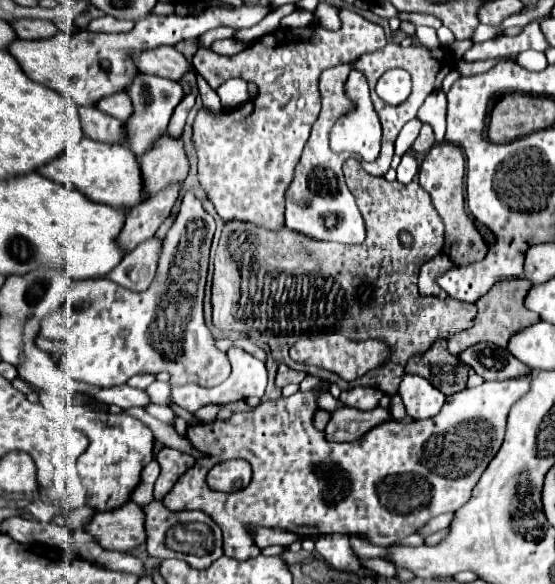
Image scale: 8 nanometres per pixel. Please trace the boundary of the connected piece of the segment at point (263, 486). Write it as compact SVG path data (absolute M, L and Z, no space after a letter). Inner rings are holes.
M527 374L525 378L483 382L477 388L461 390L447 398L445 406L435 418L413 422L383 422L369 430L361 440L347 444L329 442L327 436L315 430L311 424L311 418L318 409L317 394L328 391L329 386L327 380L321 379L310 391L298 391L289 398L261 402L257 408L235 412L221 422L189 426L187 440L195 450L205 452L205 458L195 460L195 464L173 484L173 488L165 494L163 504L173 512L201 510L215 518L217 526L223 530L225 556L235 560L249 560L261 553L253 544L253 538L245 534L245 526L283 528L301 538L317 538L321 534L333 532L363 532L373 544L391 546L397 540L413 534L433 516L453 512L471 498L471 490L503 444L507 414L511 406L529 392L531 374ZM225 458L249 460L253 468L253 480L247 488L235 492L215 492L207 486L205 476L211 470L211 464L217 464Z

